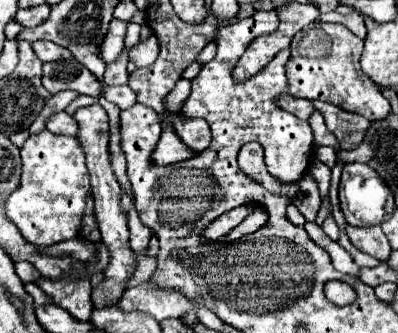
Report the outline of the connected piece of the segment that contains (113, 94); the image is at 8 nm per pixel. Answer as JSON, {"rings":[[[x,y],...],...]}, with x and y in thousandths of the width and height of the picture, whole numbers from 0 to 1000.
{"rings":[[[314,252],[314,258],[274,258],[264,270],[264,294],[284,312],[294,312],[304,330],[329,324],[344,300],[339,300],[339,276]]]}

